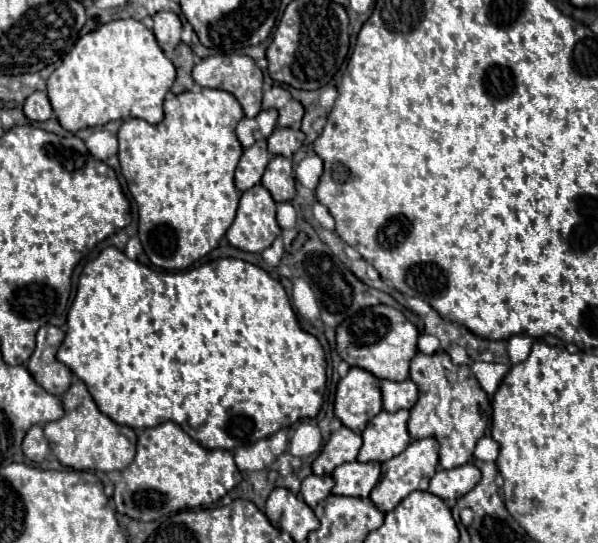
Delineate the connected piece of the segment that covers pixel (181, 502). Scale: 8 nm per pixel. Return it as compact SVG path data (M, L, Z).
M162 423L150 429L144 429L137 438L136 459L132 465L121 471L120 481L114 488L115 498L121 498L126 505L126 515L138 521L156 521L168 513L182 511L182 509L198 509L204 505L216 503L220 497L224 497L232 487L236 487L242 481L242 473L238 471L234 457L230 451L222 449L206 449L200 443L196 443L178 423Z

